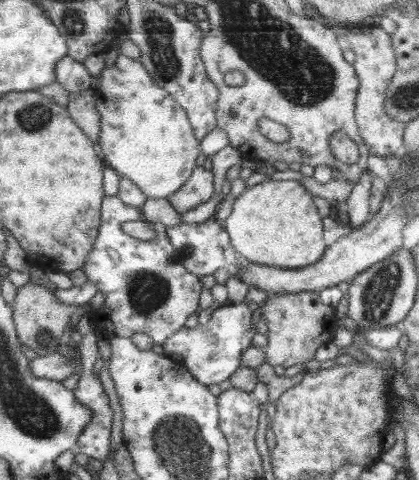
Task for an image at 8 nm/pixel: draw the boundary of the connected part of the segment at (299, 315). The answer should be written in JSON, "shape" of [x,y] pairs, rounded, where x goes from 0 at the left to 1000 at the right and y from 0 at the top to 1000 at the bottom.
{"shape":[[[761,608],[642,610],[642,623],[621,642],[625,665],[637,671],[637,681],[642,683],[635,694],[640,717],[628,723],[628,729],[635,740],[635,752],[652,765],[673,760],[678,767],[687,767],[747,748],[757,725],[790,710],[797,690],[807,683],[800,644],[768,631]]]}

